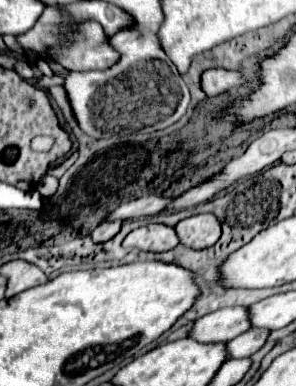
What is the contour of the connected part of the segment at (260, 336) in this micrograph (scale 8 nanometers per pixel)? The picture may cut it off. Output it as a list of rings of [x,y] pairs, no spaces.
[[[256,327],[256,329],[248,329],[246,333],[234,337],[232,341],[228,341],[228,353],[230,353],[230,359],[254,355],[258,349],[264,347],[268,335],[270,335],[268,329],[258,329],[258,327]]]

